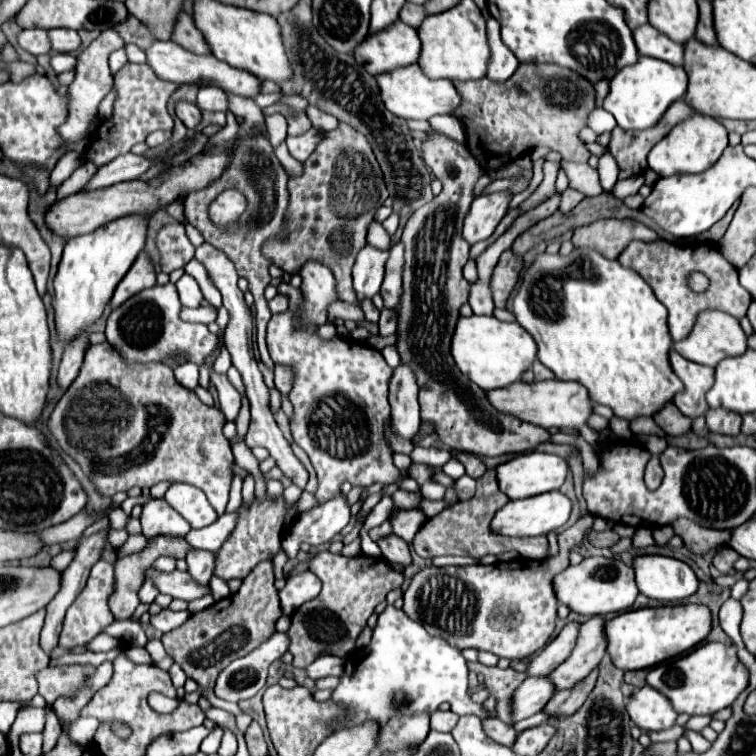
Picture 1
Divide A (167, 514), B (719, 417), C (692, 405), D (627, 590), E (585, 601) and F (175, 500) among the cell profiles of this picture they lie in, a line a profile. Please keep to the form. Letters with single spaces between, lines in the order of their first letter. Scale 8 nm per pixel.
A
B
C
D E
F

